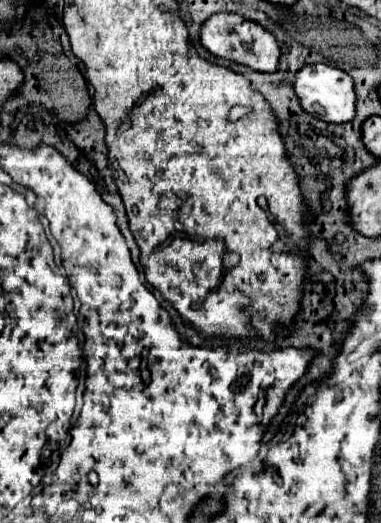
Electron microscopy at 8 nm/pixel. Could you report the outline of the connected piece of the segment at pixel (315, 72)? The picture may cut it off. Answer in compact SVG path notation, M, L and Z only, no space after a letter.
M305 64L295 72L293 90L305 112L325 122L349 122L355 116L355 88L349 74L327 64Z

